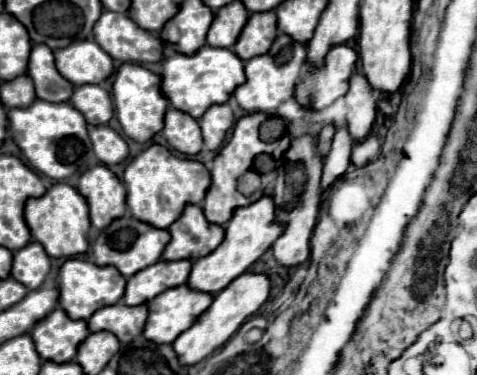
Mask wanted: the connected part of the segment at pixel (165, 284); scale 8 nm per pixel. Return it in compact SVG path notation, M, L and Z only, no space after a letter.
M159 260L157 264L139 270L135 276L127 280L123 302L127 306L145 304L153 300L157 294L185 284L189 272L191 272L191 260L177 260L177 262Z

